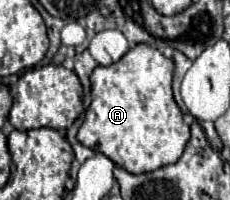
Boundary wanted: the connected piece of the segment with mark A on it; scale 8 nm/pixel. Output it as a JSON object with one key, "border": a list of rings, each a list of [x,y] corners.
{"border":[[[133,20],[126,21],[125,25],[130,31],[125,36],[133,47],[115,65],[99,65],[93,69],[90,76],[93,101],[77,139],[85,147],[107,155],[129,173],[147,173],[171,165],[181,157],[189,141],[189,125],[183,121],[183,113],[173,99],[173,61],[157,49],[143,45],[154,41],[144,27]]]}

